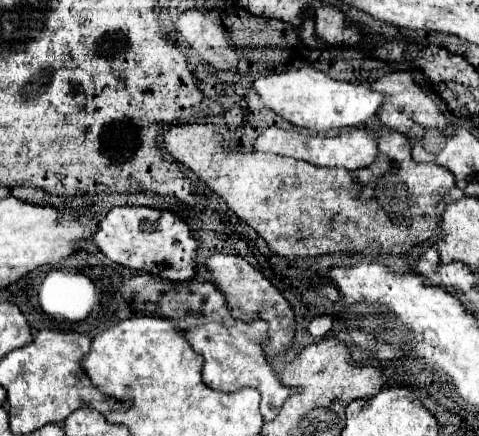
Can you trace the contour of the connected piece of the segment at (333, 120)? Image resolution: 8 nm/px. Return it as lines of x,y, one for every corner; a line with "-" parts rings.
310,66
292,68
280,74
268,74
254,82
254,88
262,102
272,108
284,120
304,126
312,132
328,132
334,128
348,128
368,124
378,118
380,106
386,102
386,94
370,90
362,84
348,84
340,80
332,80
320,70

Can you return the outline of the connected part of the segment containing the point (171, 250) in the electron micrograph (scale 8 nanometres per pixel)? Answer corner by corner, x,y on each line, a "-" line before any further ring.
146,206
112,208
106,216
100,218
92,242
100,248
104,256
126,268
144,270
172,282
184,282
194,276
194,254
198,244
190,236
188,226
168,210
156,210

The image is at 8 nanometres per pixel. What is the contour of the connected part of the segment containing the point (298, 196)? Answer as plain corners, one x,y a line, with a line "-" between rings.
176,124
172,126
166,134
164,134
164,146
166,150
182,164
186,164
200,180
204,180
210,190
214,190
216,194
222,196
222,200
228,204
228,208
242,220
246,220
270,246
270,250
274,254
286,256
286,258
294,258
294,256
318,256
318,254
332,254
332,252
366,252
368,248
374,248
378,252
392,252
392,254
402,254
408,252
416,242
424,242
428,240
434,230
438,228
438,220
436,220
436,204
440,202
440,198
454,186
454,176
450,170
446,170
444,166
438,164
418,164
410,158
410,142
404,134
388,130
384,134
378,136
378,156
372,162
372,166
360,168
360,170
344,170
344,168
318,168
314,164
308,164
304,160
294,160
294,158
286,158
286,156
278,156
278,154
268,154
268,152
226,152
222,150
222,136
214,130
212,124

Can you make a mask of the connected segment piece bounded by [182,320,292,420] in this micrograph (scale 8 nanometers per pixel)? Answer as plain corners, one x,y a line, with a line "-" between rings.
238,320
234,326
220,326
218,322
204,322
196,328
184,330
184,338
190,342
190,346
204,356
204,368
202,368
202,380
206,386
218,390
218,392
236,392
242,386
256,386
262,394
262,406
264,406
264,420
272,420
286,398
292,394
290,388
282,386
276,372
266,362
266,356
262,352
262,340
266,338
268,324
264,320
250,320
242,322

